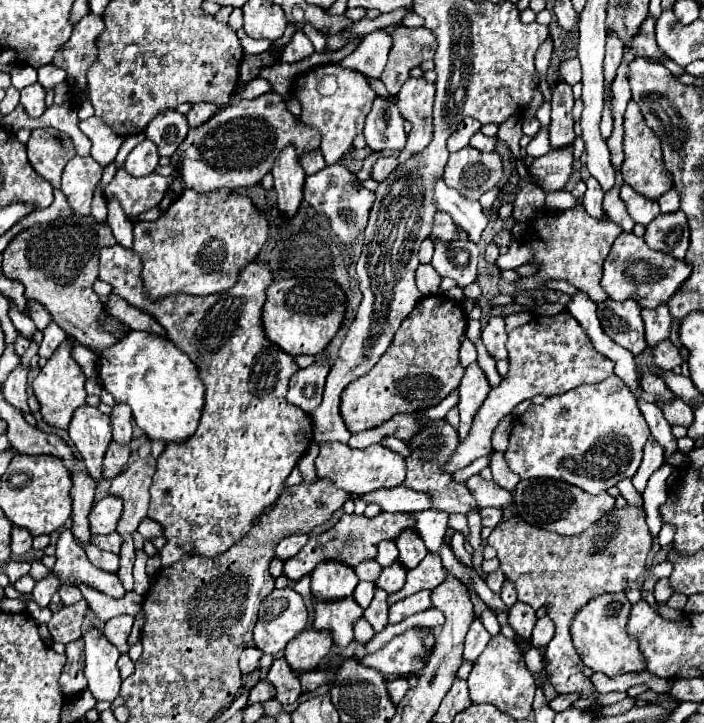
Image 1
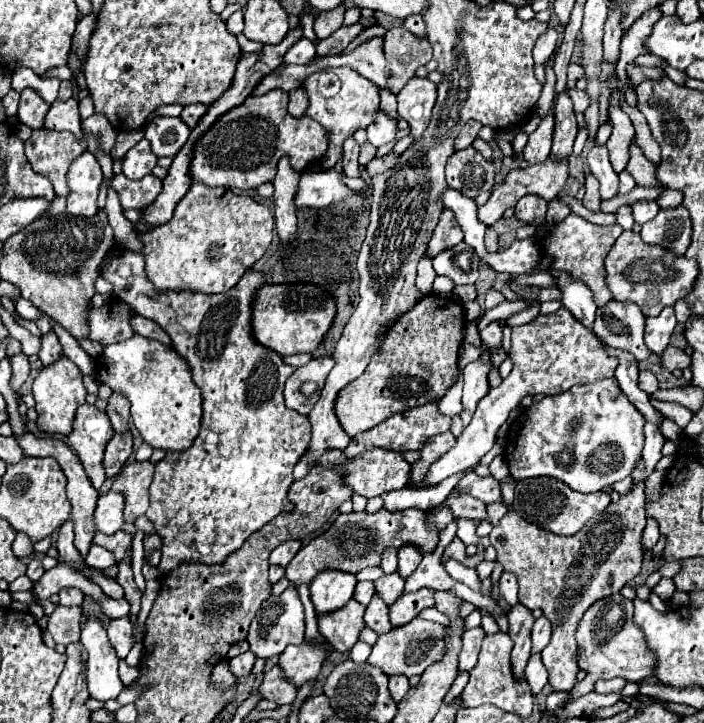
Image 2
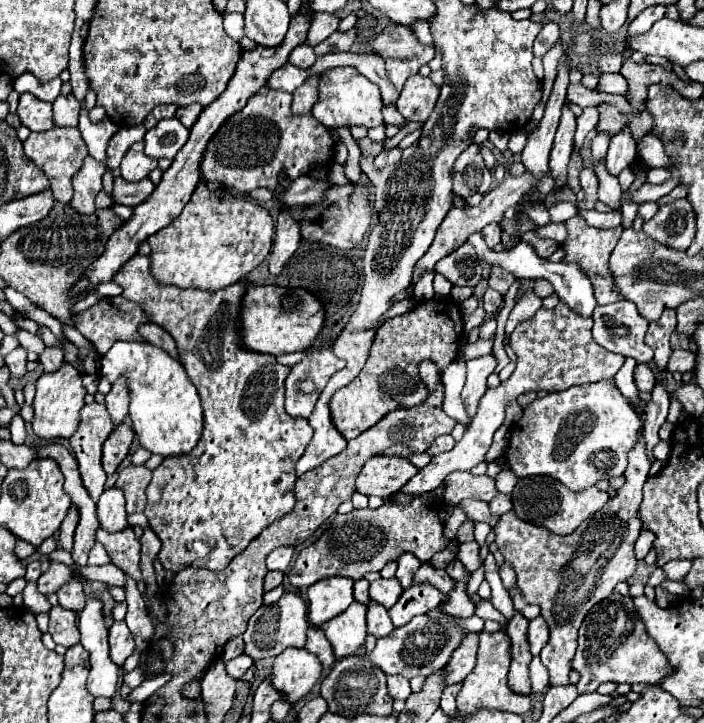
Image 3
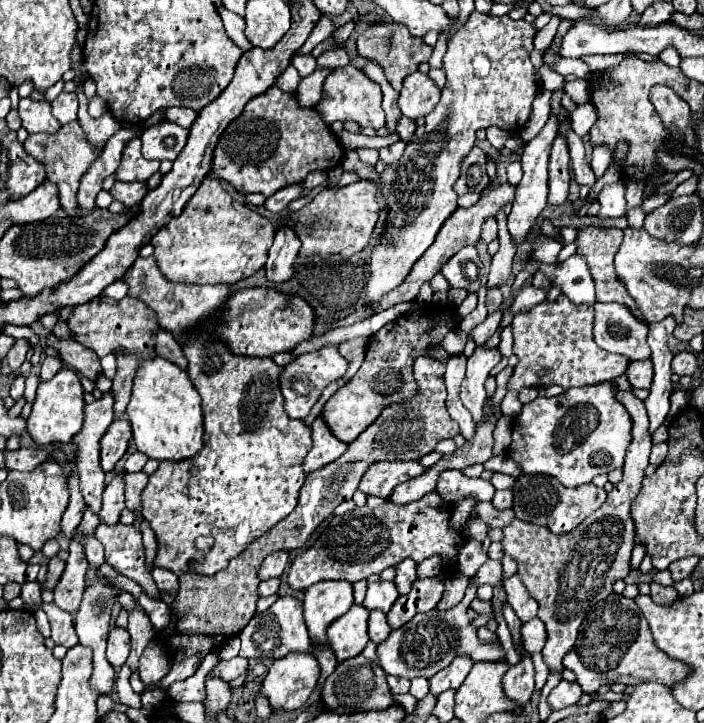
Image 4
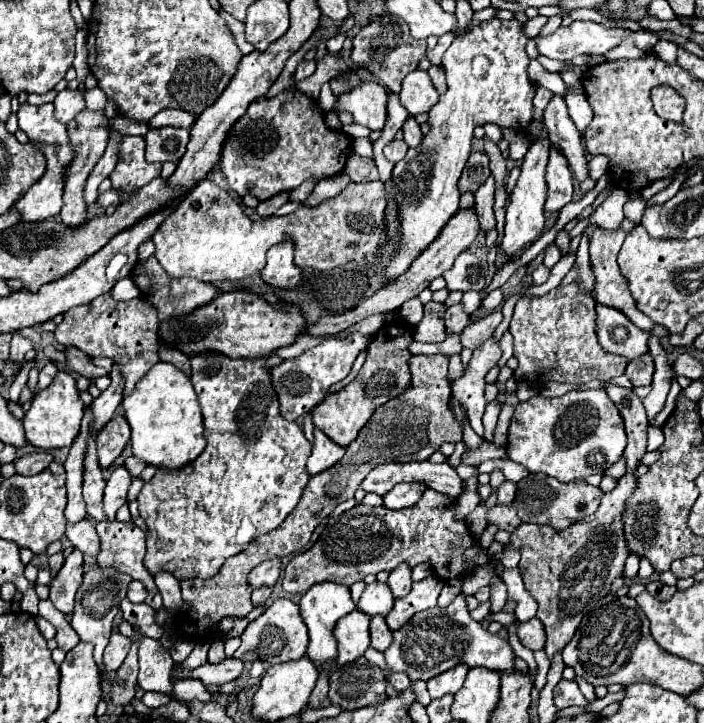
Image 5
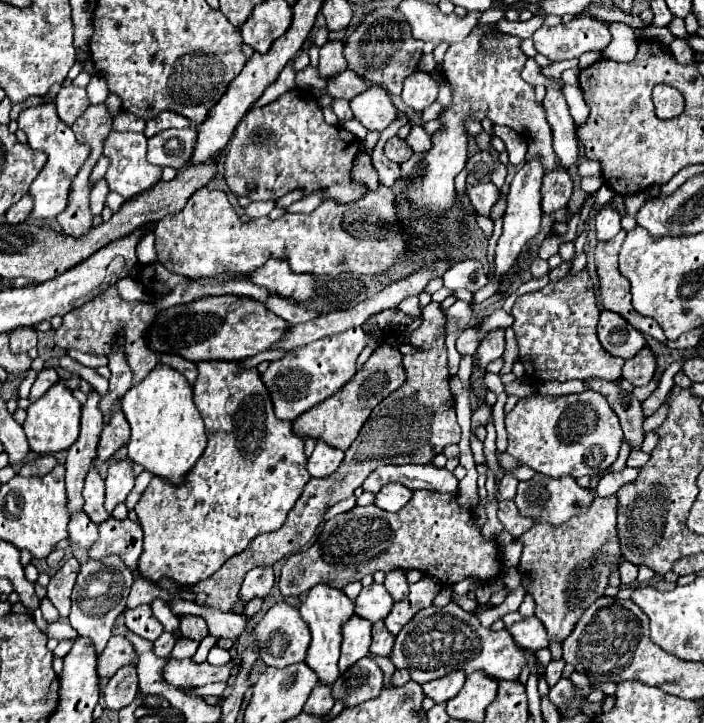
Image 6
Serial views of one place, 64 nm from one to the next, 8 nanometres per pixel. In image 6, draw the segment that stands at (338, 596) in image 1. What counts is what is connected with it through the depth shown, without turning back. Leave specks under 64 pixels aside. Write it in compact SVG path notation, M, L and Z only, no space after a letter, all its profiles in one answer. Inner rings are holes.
M316 586L314 590L310 590L310 594L306 594L306 600L300 606L300 614L302 614L302 618L306 620L306 624L310 626L310 632L312 632L312 642L310 642L308 656L306 656L304 662L318 674L320 684L332 686L340 678L338 658L340 658L342 626L354 614L354 602L338 588Z

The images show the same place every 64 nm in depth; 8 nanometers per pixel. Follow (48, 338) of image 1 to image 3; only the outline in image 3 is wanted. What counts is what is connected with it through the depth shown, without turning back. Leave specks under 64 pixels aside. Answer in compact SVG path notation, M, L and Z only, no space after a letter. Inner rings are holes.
M46 348L40 354L40 364L44 366L44 372L56 372L64 362L64 352L60 348Z

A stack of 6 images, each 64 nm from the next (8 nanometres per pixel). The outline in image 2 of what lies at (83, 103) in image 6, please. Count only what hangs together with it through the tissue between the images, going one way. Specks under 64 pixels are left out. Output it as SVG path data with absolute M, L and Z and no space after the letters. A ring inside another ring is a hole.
M74 98L70 100L56 100L46 116L44 126L51 130L70 130L87 150L87 142L84 140L81 128L81 117L78 112L78 102Z

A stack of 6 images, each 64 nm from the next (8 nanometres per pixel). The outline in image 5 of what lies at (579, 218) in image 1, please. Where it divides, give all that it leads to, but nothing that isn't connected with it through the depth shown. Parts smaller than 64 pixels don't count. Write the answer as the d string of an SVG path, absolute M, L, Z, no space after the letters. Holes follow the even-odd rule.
M598 228L594 230L594 236L590 240L590 262L592 262L594 276L596 276L596 302L624 312L628 316L628 320L632 320L632 324L636 324L638 328L642 328L646 332L652 332L654 322L650 318L646 318L636 308L636 302L634 302L634 298L632 298L632 294L628 290L628 280L620 274L618 262L616 262L616 256L620 252L620 246L622 246L624 238L626 238L626 232L622 232L622 230L616 230L614 234L606 234L606 230L598 230Z

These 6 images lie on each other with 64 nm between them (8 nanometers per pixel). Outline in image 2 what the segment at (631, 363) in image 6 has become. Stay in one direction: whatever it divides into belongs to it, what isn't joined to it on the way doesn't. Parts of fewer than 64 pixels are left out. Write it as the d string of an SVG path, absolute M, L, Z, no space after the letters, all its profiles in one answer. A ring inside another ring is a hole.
M640 370L638 386L640 386L646 394L650 394L650 392L656 392L656 390L658 390L658 380L656 380L656 376L654 376L650 370Z

